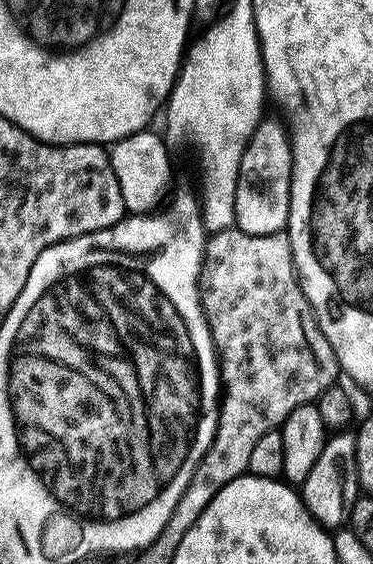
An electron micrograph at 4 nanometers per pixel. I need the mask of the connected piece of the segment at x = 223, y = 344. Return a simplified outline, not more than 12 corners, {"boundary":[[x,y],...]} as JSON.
{"boundary":[[288,232],[205,248],[217,434],[161,532],[181,536],[339,366]]}

